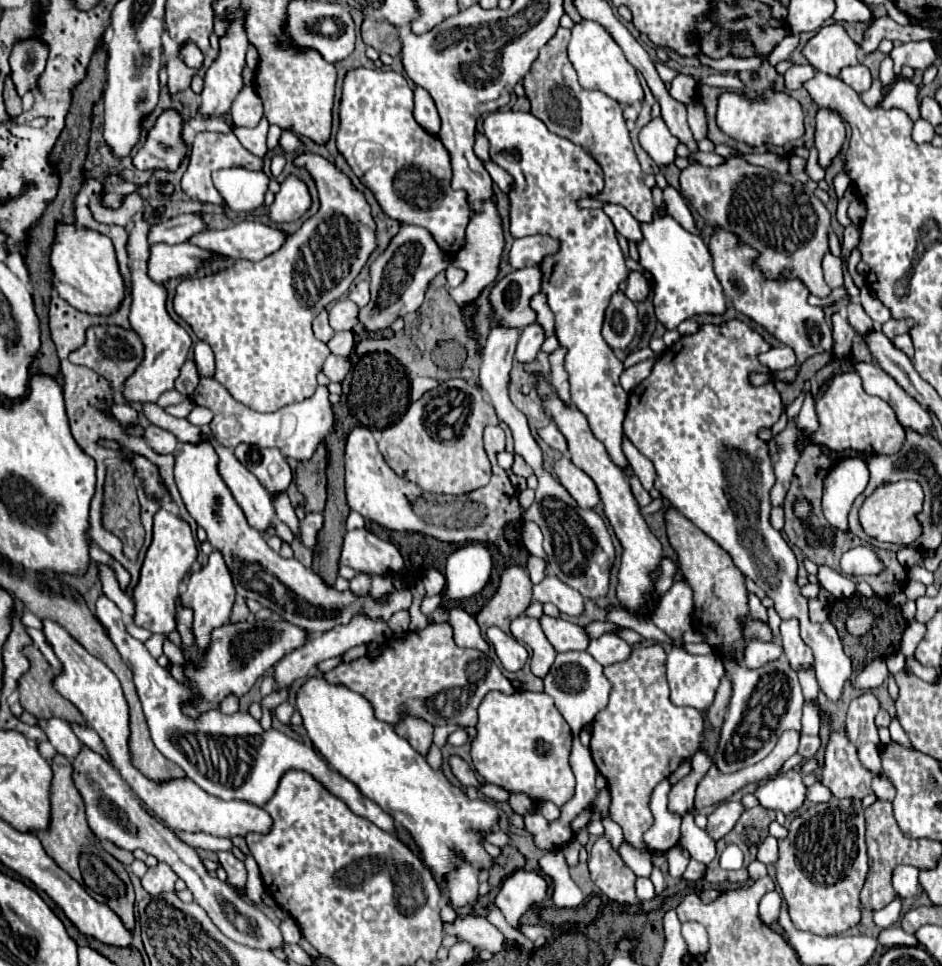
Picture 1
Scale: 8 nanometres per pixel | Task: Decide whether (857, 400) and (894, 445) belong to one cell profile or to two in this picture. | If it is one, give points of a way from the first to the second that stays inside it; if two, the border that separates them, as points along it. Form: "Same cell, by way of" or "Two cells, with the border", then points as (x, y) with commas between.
Same cell, by way of (897, 438)

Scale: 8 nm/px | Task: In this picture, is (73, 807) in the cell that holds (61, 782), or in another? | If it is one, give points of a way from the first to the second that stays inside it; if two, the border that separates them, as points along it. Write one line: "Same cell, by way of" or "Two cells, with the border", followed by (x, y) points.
Same cell, by way of (59, 800)

